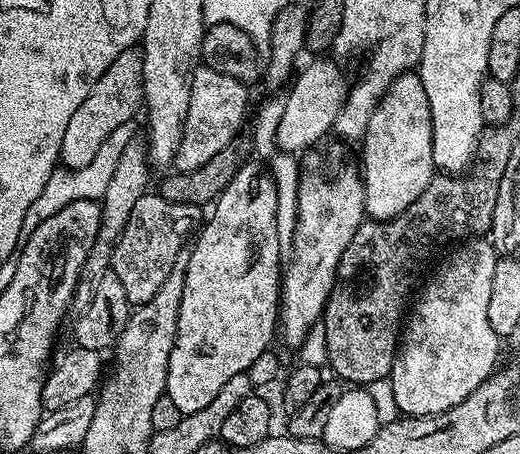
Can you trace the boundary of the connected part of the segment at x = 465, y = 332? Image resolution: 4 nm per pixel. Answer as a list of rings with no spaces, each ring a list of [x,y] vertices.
[[[471,238],[466,242],[460,243],[459,248],[439,269],[435,272],[435,277],[422,285],[421,291],[418,293],[417,299],[410,305],[409,315],[406,317],[405,323],[401,329],[401,343],[399,350],[395,354],[395,361],[391,367],[391,375],[389,377],[393,386],[393,398],[397,400],[397,406],[403,416],[432,416],[433,414],[441,414],[445,410],[449,410],[453,406],[457,406],[457,402],[465,402],[465,398],[469,398],[469,394],[473,394],[473,390],[477,390],[477,386],[481,386],[481,382],[485,382],[492,372],[496,371],[499,360],[499,344],[501,338],[493,330],[493,326],[489,326],[489,294],[493,294],[493,270],[497,266],[500,257],[497,255],[495,247],[491,245],[490,239],[487,238]]]

